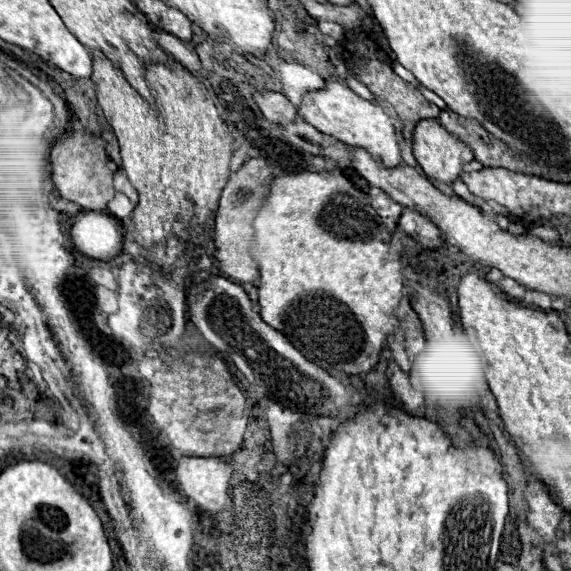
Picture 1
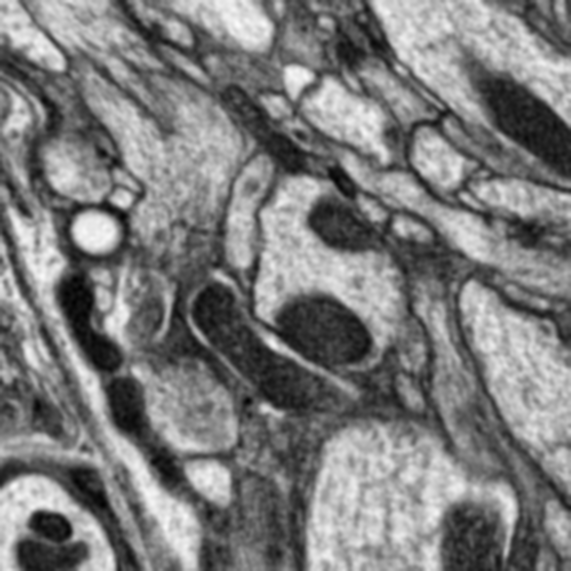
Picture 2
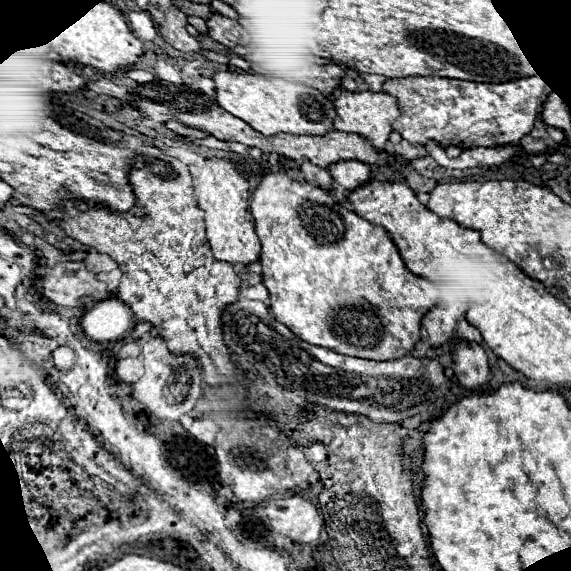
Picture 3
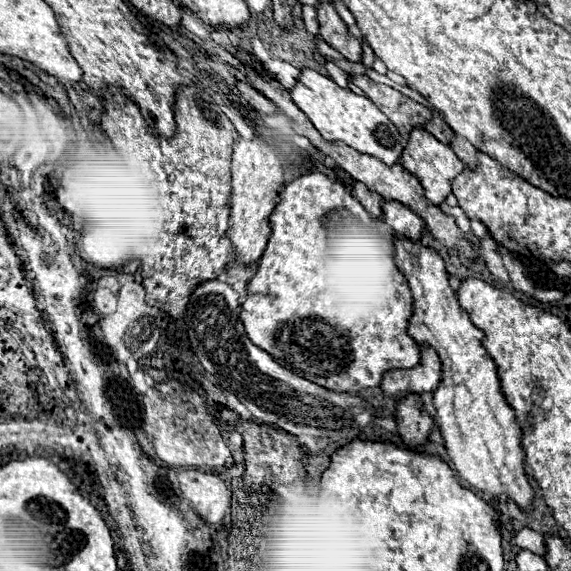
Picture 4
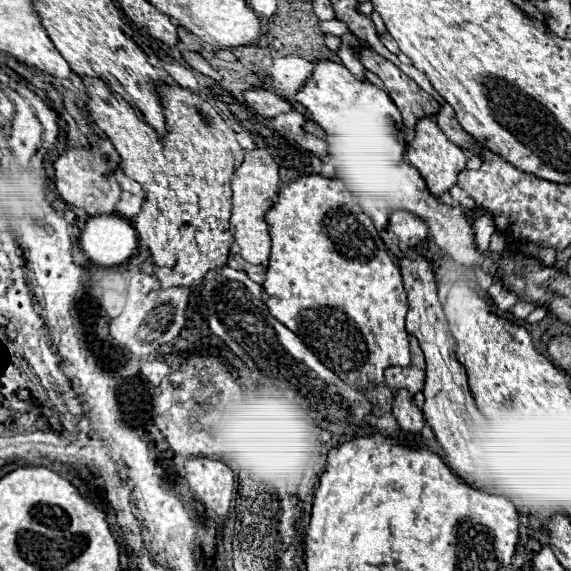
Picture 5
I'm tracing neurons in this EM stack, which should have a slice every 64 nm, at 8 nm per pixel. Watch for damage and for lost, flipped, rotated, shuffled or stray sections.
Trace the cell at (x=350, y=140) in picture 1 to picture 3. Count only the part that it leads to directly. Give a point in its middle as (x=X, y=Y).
(x=271, y=105)

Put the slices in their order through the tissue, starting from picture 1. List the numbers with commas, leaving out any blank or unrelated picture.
1, 2, 5, 4, 3

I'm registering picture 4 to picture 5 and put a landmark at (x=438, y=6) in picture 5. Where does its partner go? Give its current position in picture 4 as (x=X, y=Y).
(x=428, y=16)

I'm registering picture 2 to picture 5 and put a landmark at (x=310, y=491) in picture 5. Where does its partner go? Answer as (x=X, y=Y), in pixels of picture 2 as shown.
(x=309, y=485)

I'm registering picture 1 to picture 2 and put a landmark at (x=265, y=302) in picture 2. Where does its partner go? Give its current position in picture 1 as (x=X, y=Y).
(x=272, y=306)

